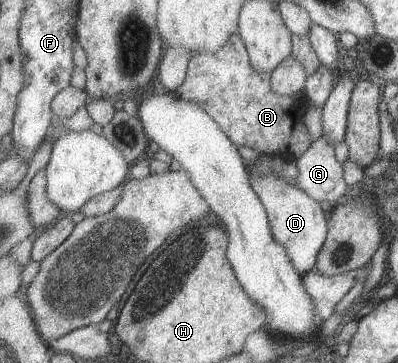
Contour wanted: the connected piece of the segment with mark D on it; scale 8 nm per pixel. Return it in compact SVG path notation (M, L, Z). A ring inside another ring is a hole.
M269 175L260 178L252 176L251 183L267 208L275 239L287 248L296 270L302 277L315 270L319 254L329 237L329 213L324 212L318 201L308 196L290 179Z

